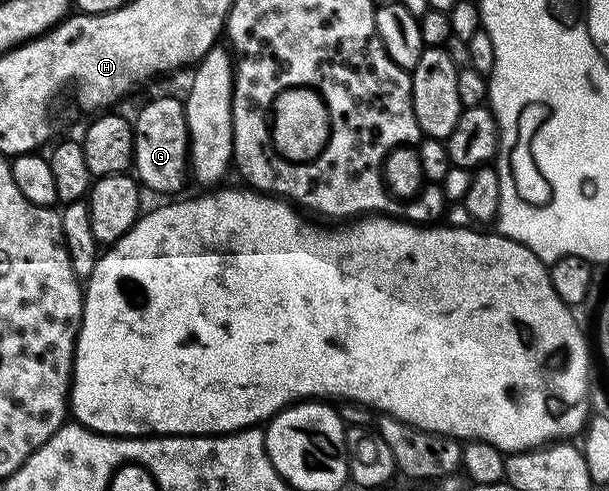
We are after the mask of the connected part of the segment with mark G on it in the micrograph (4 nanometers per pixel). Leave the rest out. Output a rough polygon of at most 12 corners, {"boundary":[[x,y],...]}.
{"boundary":[[184,100],[134,116],[133,175],[171,197],[189,183]]}

